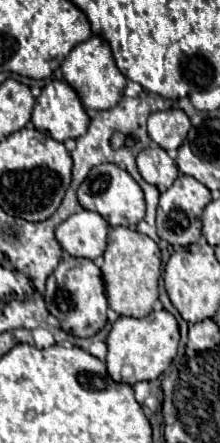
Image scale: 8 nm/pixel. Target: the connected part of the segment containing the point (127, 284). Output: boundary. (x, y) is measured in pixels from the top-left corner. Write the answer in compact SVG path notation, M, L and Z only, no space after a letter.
M115 226L109 232L107 250L103 254L103 282L109 298L109 306L119 316L133 316L143 318L153 310L157 302L157 284L161 276L161 250L159 246L145 234L131 230L127 226Z

